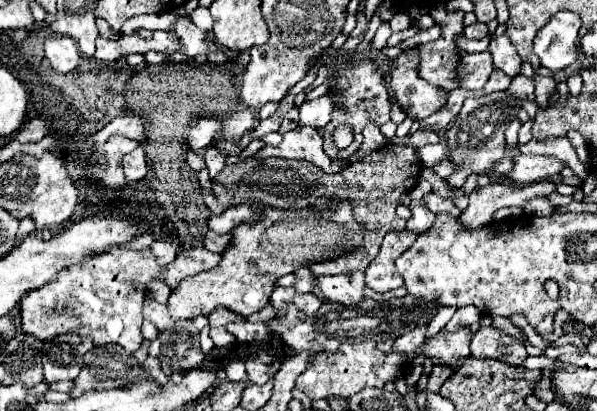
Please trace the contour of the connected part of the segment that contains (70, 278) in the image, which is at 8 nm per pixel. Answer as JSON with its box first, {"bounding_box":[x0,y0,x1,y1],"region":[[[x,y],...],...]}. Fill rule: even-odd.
{"bounding_box":[21,247,221,351],"region":[[[149,247],[141,251],[113,249],[109,253],[101,253],[89,261],[63,269],[55,281],[21,297],[21,331],[37,339],[53,339],[57,335],[79,335],[89,337],[95,345],[117,343],[125,351],[137,351],[143,341],[141,307],[147,297],[149,281],[161,277],[165,285],[175,289],[185,277],[209,271],[219,261],[221,255],[211,253],[205,247],[183,249],[175,257],[175,261],[165,265],[165,269],[157,265],[157,259],[153,257]]]}

